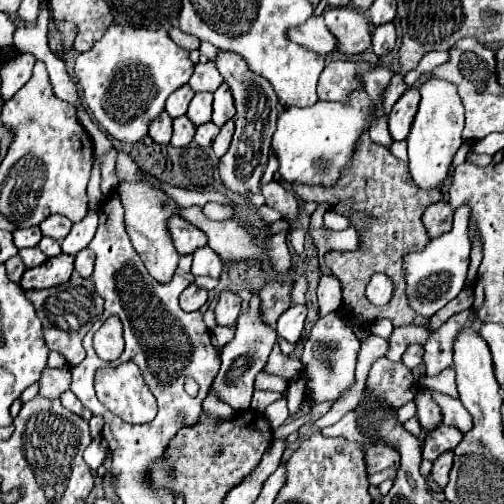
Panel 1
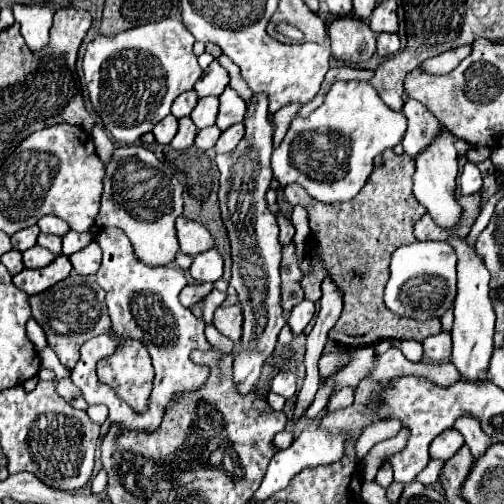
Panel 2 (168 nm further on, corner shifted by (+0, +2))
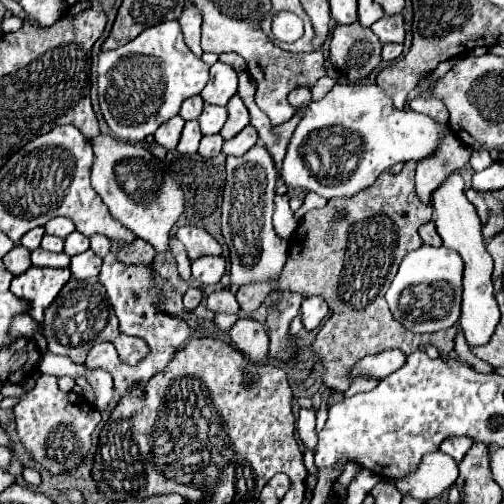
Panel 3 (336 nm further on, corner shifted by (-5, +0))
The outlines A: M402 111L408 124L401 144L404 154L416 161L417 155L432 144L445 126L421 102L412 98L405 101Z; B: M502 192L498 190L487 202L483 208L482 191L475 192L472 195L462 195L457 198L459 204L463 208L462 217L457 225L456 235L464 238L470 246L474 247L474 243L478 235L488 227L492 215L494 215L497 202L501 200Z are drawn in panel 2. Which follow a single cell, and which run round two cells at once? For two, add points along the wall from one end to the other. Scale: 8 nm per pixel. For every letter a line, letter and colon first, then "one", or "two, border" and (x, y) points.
A: one
B: two, border (481, 208), (473, 224), (465, 239)

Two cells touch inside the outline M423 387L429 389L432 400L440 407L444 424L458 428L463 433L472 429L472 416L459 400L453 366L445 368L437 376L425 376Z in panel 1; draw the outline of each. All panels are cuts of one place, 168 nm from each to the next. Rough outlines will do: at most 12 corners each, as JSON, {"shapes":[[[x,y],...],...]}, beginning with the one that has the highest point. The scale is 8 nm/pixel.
{"shapes":[[[453,366],[425,376],[423,387],[459,399]],[[429,389],[444,424],[463,433],[472,429],[472,416],[459,399]]]}

